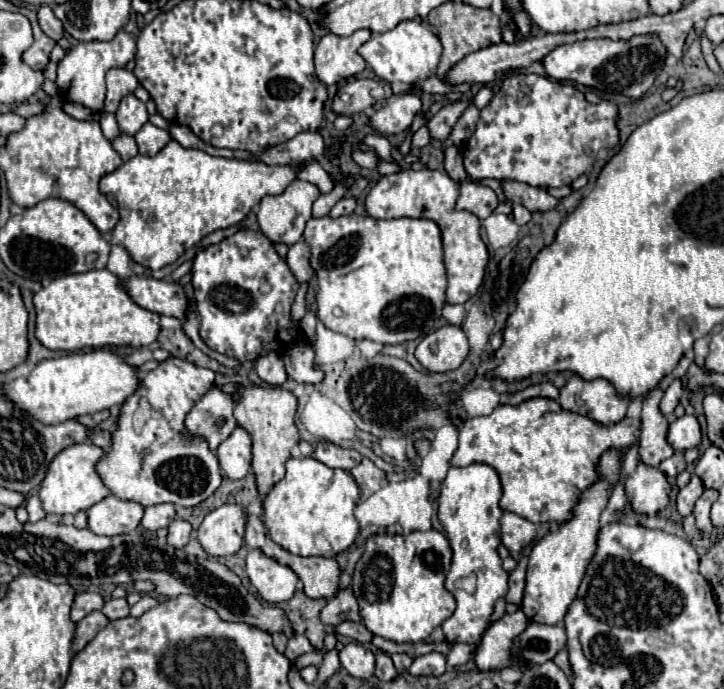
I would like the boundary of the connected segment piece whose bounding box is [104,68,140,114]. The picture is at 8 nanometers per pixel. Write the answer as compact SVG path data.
M112 68L106 74L106 86L108 86L108 92L106 92L106 106L104 106L104 110L114 114L118 110L120 100L126 98L128 94L132 94L140 84L138 84L138 78L130 70L126 70L126 68Z

